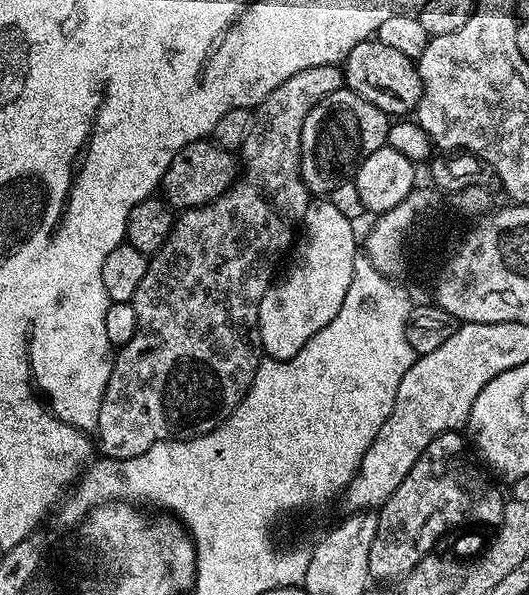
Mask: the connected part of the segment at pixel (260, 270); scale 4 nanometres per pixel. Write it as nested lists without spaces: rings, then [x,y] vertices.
[[[318,65],[309,67],[305,71],[297,71],[281,87],[277,87],[263,101],[259,102],[254,110],[255,122],[245,135],[245,143],[241,150],[241,176],[236,180],[231,188],[220,195],[215,201],[210,201],[208,205],[199,205],[195,209],[184,209],[175,218],[175,226],[171,229],[171,234],[165,239],[165,243],[156,253],[150,254],[145,271],[145,279],[141,279],[141,284],[137,286],[135,292],[134,306],[137,311],[137,331],[133,339],[129,339],[127,345],[122,346],[114,354],[109,383],[104,385],[105,395],[101,403],[101,411],[97,415],[99,427],[97,430],[97,449],[104,453],[104,458],[120,461],[130,457],[138,457],[149,447],[153,447],[162,441],[178,441],[188,437],[200,437],[203,433],[208,433],[216,429],[221,423],[227,421],[227,417],[241,403],[241,399],[249,391],[249,387],[255,378],[255,368],[259,366],[261,357],[259,344],[259,304],[265,295],[265,291],[273,284],[277,277],[277,270],[280,268],[279,260],[288,256],[293,242],[297,237],[297,230],[302,226],[303,216],[309,204],[309,190],[299,166],[299,156],[301,155],[301,129],[305,127],[305,115],[317,107],[325,95],[333,91],[344,88],[343,71],[339,65]]]

